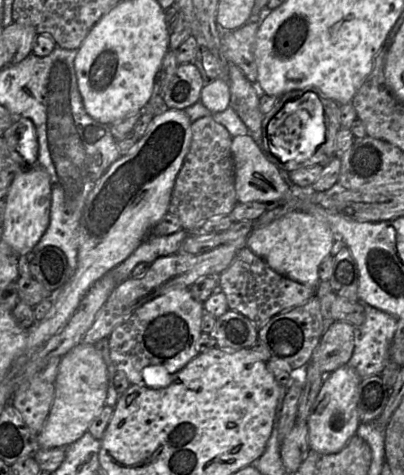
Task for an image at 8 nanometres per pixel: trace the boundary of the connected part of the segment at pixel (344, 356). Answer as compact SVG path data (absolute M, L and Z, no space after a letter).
M335 321L322 335L311 362L326 376L348 364L355 347L355 329L346 321Z

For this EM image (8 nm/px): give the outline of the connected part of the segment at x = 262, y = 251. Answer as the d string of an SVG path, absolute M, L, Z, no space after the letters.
M291 211L270 224L253 229L246 247L274 271L316 288L320 282L319 266L331 253L335 241L336 234L326 222L306 212Z

